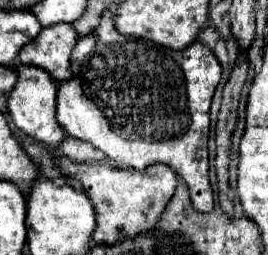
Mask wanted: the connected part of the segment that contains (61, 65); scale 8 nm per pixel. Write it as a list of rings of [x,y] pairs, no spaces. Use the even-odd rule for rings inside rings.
[[[68,23],[44,27],[32,43],[18,51],[18,61],[48,71],[54,81],[64,81],[70,77],[70,53],[76,39],[78,35]]]

